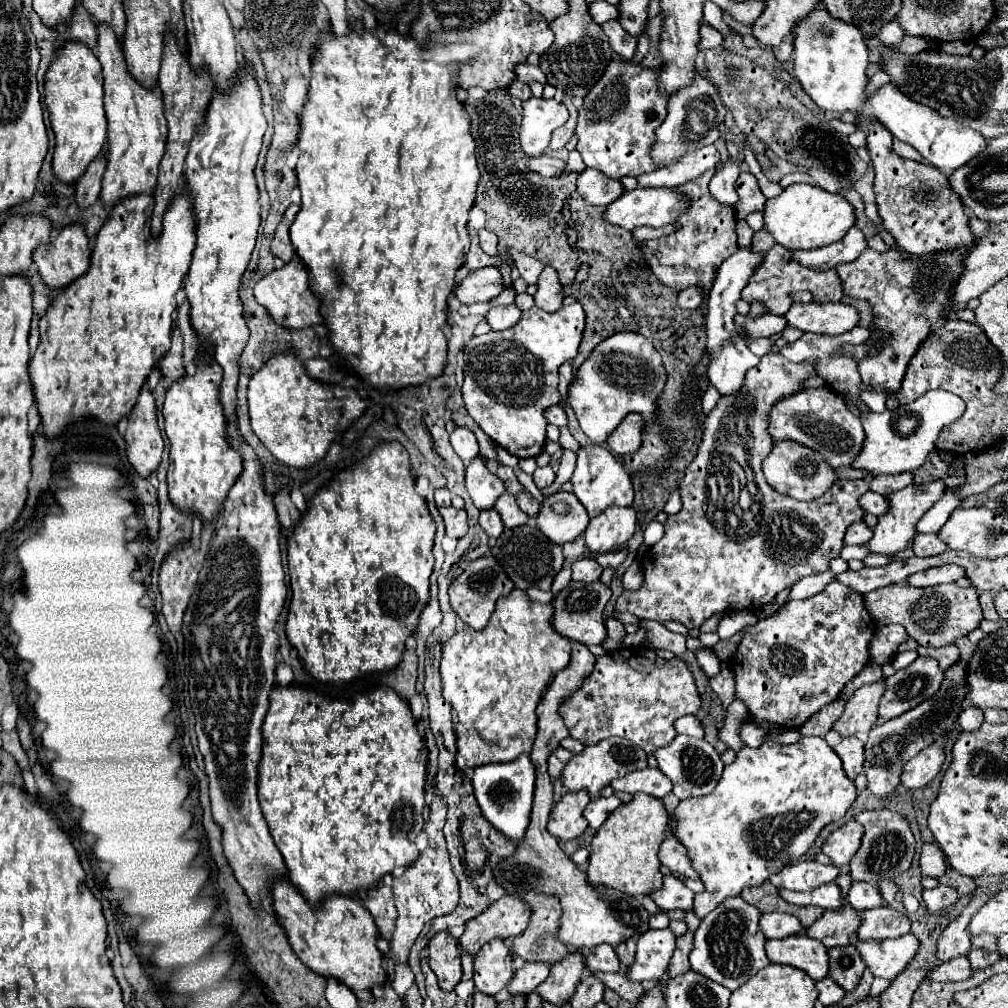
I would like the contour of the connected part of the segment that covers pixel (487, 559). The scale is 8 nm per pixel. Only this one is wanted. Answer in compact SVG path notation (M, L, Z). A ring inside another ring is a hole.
M481 556L473 560L467 570L455 578L449 586L449 596L451 596L451 606L453 610L461 616L465 624L469 624L475 630L483 630L489 616L495 610L495 602L499 596L507 596L513 590L513 582L509 582L505 570L499 566L499 562L493 556Z

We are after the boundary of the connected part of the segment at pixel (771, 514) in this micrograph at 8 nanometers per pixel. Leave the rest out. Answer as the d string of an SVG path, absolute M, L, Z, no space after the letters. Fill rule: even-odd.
M769 352L745 374L745 382L739 392L717 400L717 406L705 420L699 452L681 482L679 494L683 508L675 516L667 518L665 536L651 546L651 554L645 556L643 586L637 592L623 592L615 610L631 612L643 620L663 624L675 620L687 628L699 628L715 614L723 616L733 610L755 612L763 604L769 604L781 590L789 590L801 578L829 570L829 562L841 554L847 528L863 518L863 510L857 500L869 490L869 484L865 480L837 480L821 498L801 502L773 490L761 470L761 464L773 446L773 438L767 430L773 406L779 400L805 390L805 380L815 376L819 374L811 360L797 364L785 360L779 352Z

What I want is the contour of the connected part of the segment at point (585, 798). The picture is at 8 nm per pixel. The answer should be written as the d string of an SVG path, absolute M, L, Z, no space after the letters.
M569 792L565 794L559 804L553 808L549 816L549 826L547 830L557 838L557 840L573 840L579 838L585 828L589 826L583 818L583 810L589 804L589 792Z

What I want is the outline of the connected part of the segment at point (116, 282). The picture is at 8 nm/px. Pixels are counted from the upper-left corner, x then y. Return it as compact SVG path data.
M187 186L177 190L177 194L171 198L159 236L151 234L147 214L151 208L151 194L121 198L121 202L111 208L97 234L89 270L69 286L61 288L39 320L41 342L31 358L29 376L33 382L33 394L39 402L43 430L49 438L61 434L69 422L79 422L87 416L95 416L105 424L117 424L125 414L131 412L151 368L163 358L163 354L167 354L171 346L171 314L177 308L175 294L189 270L195 246L197 216Z

